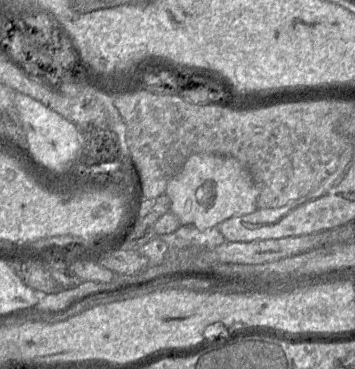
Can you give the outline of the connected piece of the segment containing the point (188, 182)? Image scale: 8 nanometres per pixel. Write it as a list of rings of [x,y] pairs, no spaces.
[[[199,153],[191,155],[181,170],[169,180],[165,194],[171,200],[171,210],[181,225],[193,225],[199,230],[217,227],[231,217],[243,216],[257,210],[259,187],[245,166],[232,156]]]

